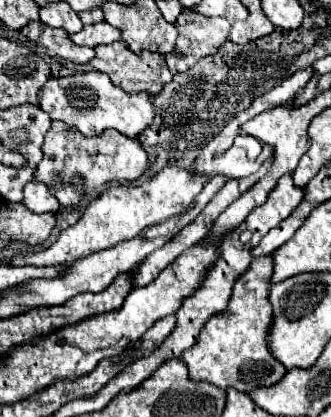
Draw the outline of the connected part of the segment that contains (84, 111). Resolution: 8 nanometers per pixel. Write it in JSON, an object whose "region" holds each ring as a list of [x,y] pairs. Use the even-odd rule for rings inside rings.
{"region":[[[83,72],[67,78],[51,78],[39,94],[39,106],[45,110],[51,120],[63,120],[69,126],[75,126],[85,136],[95,136],[101,130],[115,128],[117,132],[133,138],[153,122],[153,96],[149,92],[125,94],[117,88],[111,78],[103,72]]]}

